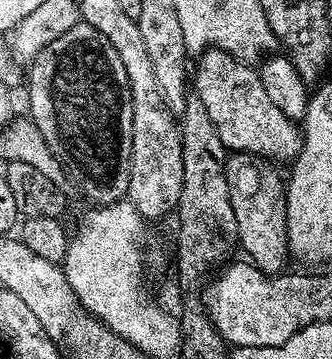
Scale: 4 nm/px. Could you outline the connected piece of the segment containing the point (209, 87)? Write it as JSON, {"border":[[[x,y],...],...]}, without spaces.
{"border":[[[213,47],[197,61],[198,70],[192,73],[192,93],[204,103],[212,123],[216,123],[220,143],[224,143],[226,150],[254,153],[257,157],[269,157],[275,163],[293,162],[302,146],[301,128],[268,99],[259,70],[235,54]]]}

